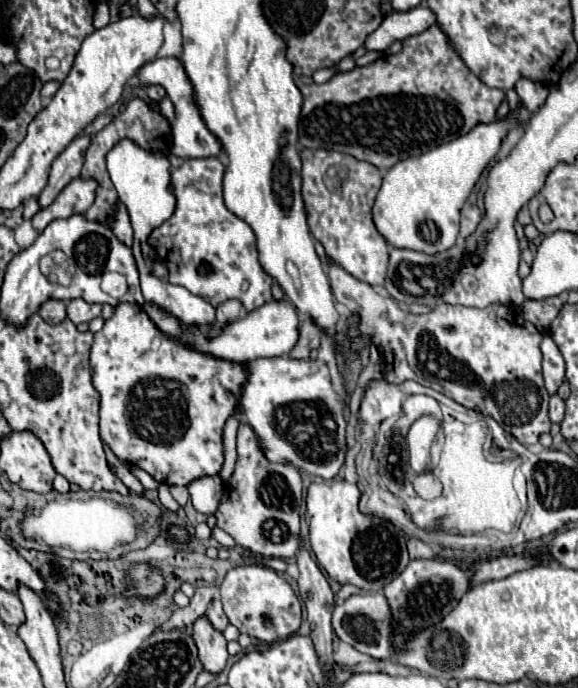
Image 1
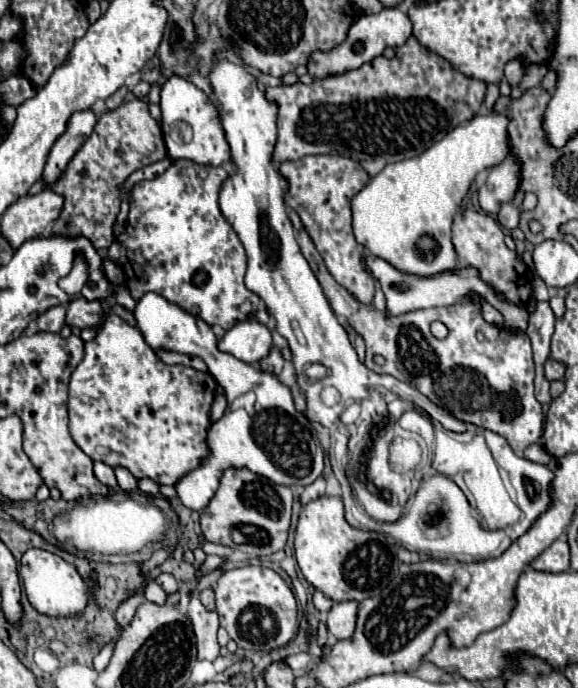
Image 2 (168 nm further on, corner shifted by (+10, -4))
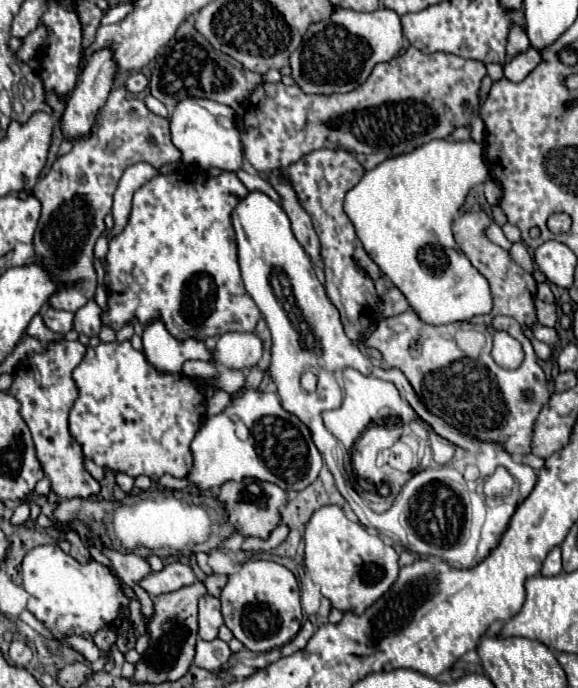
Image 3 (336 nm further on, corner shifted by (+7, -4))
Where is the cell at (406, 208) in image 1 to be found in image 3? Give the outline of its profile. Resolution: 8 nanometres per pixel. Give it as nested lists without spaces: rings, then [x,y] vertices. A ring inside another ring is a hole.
[[[434,139],[416,151],[382,161],[378,167],[366,171],[364,177],[346,193],[344,211],[350,217],[366,253],[390,279],[390,283],[406,297],[418,319],[428,325],[466,321],[476,315],[486,315],[492,309],[492,295],[486,277],[474,269],[468,257],[458,249],[450,229],[452,219],[462,207],[468,191],[484,181],[488,181],[488,167],[484,167],[482,143]]]

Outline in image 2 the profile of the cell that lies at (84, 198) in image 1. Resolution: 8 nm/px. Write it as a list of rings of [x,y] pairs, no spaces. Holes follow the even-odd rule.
[[[45,187],[33,197],[21,197],[1,217],[3,237],[17,249],[27,239],[43,235],[57,221],[65,199]]]

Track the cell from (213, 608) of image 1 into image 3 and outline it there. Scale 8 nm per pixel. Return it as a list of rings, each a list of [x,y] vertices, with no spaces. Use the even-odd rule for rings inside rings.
[[[208,575],[206,577],[206,587],[208,587],[208,593],[210,595],[216,595],[216,597],[220,597],[220,591],[224,589],[224,585],[226,585],[226,581],[228,581],[228,575]]]

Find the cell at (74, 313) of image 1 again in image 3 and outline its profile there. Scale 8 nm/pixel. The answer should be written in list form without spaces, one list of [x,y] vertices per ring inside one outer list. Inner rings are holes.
[[[90,299],[84,307],[80,307],[76,311],[74,317],[74,331],[76,333],[84,333],[88,337],[94,337],[100,333],[100,307],[96,305],[94,299]]]

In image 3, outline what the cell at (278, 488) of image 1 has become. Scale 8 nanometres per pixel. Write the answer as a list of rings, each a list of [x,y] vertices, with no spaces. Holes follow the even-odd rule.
[[[242,479],[242,481],[228,481],[220,487],[218,499],[228,509],[228,523],[234,523],[236,533],[248,535],[248,537],[262,537],[266,539],[270,531],[278,525],[280,513],[278,507],[286,499],[286,491],[276,487],[274,483],[258,481],[258,479]]]

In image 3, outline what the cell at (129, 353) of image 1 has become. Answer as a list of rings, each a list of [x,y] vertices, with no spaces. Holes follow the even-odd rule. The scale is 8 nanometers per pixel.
[[[124,341],[124,343],[100,343],[98,347],[88,347],[88,353],[84,357],[84,361],[76,367],[74,371],[74,379],[76,379],[76,385],[78,385],[78,399],[74,403],[74,407],[70,409],[70,435],[72,439],[82,447],[82,453],[84,453],[84,459],[92,459],[96,465],[100,467],[108,467],[108,469],[114,469],[114,471],[122,471],[122,473],[128,473],[132,477],[138,477],[138,475],[146,475],[150,477],[152,481],[158,481],[162,475],[172,475],[172,477],[186,477],[192,469],[192,451],[190,451],[190,443],[196,435],[196,431],[200,429],[204,417],[206,417],[206,397],[204,397],[204,391],[192,381],[188,379],[186,375],[174,375],[174,373],[158,373],[146,359],[140,351],[136,351],[130,341]]]

